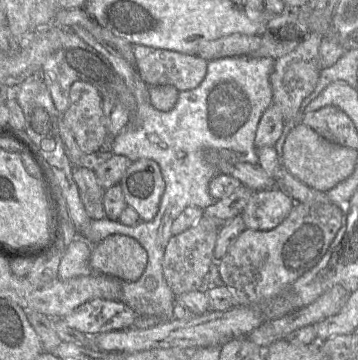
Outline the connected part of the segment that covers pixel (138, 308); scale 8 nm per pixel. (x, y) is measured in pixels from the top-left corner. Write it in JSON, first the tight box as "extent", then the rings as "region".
{"extent":[58,56,275,321],"region":[[[234,56],[209,61],[207,74],[202,83],[195,89],[179,92],[178,100],[170,111],[162,112],[155,109],[149,101],[149,94],[148,100],[137,103],[127,126],[111,141],[109,146],[103,145],[99,151],[111,151],[114,155],[123,155],[129,158],[132,162],[139,159],[151,159],[159,165],[165,182],[165,190],[158,213],[153,220],[142,221],[136,226],[126,226],[118,220],[112,221],[106,217],[92,220],[88,225],[88,241],[78,239],[76,231],[76,239],[65,249],[58,269],[59,279],[68,280],[93,274],[93,270],[89,266],[92,245],[96,245],[113,234],[132,237],[147,251],[148,262],[142,276],[136,282],[122,282],[120,302],[134,310],[138,316],[156,316],[165,321],[174,319],[173,303],[176,295],[163,276],[162,266],[165,248],[173,236],[172,223],[185,208],[198,207],[204,210],[216,201],[209,193],[209,183],[218,173],[205,161],[203,156],[205,150],[216,150],[223,158],[232,163],[258,164],[259,157],[254,142],[260,119],[272,104],[270,75],[273,72],[275,61],[273,58],[252,56]]]}

